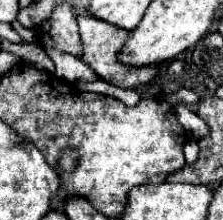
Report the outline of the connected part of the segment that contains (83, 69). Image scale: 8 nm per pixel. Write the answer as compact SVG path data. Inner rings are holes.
M47 50L47 54L51 56L51 60L55 62L55 74L63 80L69 82L95 82L99 80L99 76L79 58L73 58L61 50Z

